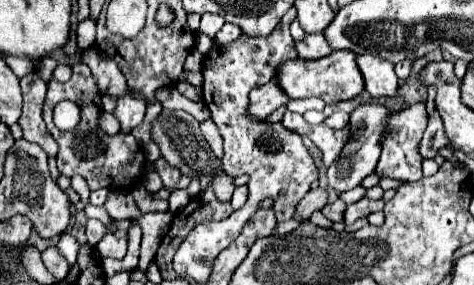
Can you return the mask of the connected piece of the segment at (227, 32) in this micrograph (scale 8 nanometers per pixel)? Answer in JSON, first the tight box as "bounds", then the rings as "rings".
{"bounds":[216,24,242,44],"rings":[[[224,24],[222,30],[216,34],[216,40],[222,42],[222,44],[228,44],[228,42],[234,42],[240,34],[242,34],[240,26],[236,26],[236,24]]]}

